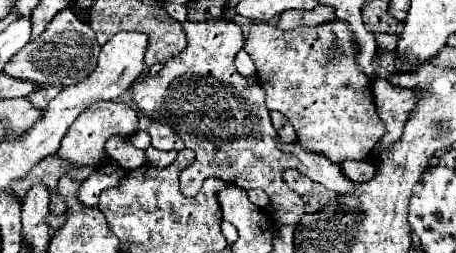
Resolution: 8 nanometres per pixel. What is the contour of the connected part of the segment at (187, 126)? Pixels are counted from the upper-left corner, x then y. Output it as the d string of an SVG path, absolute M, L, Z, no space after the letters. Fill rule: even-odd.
M225 18L205 22L183 22L187 48L169 58L161 72L145 82L135 82L133 102L149 118L163 118L179 130L185 148L191 148L197 158L181 172L181 192L195 196L203 180L209 176L221 178L243 190L261 188L271 198L271 210L277 224L295 224L303 216L303 200L283 182L283 172L293 168L313 182L321 182L335 194L347 194L355 184L343 178L343 172L329 158L307 152L301 144L283 144L271 124L265 106L265 92L257 82L243 78L233 60L243 48L243 28Z

